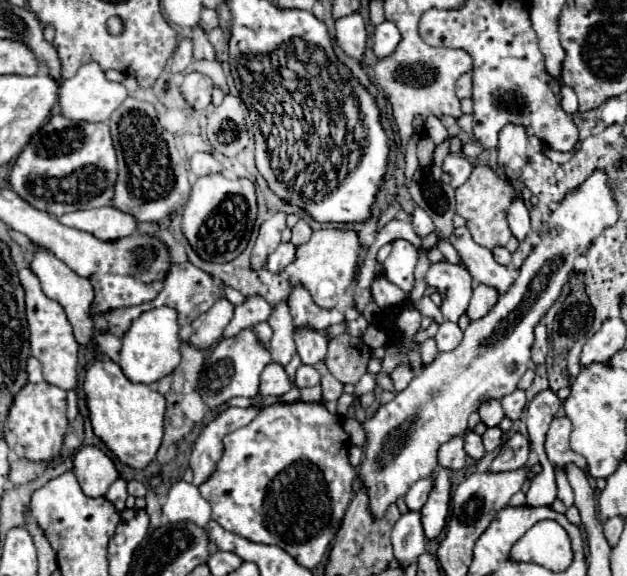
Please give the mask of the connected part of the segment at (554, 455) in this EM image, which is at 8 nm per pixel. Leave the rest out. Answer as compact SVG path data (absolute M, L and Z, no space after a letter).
M556 417L550 423L550 429L546 433L546 441L544 441L546 455L552 463L552 467L566 469L570 463L574 463L576 467L586 471L586 459L582 455L574 453L568 445L570 443L570 433L572 433L570 419L568 417Z

